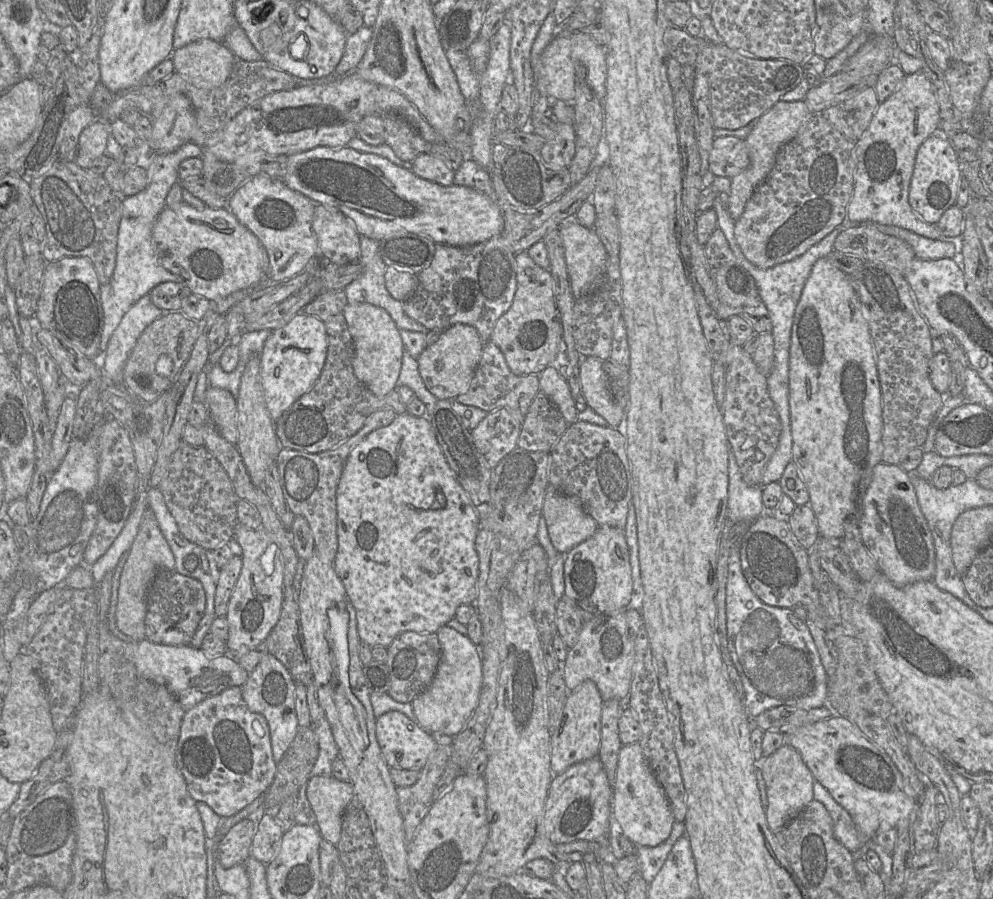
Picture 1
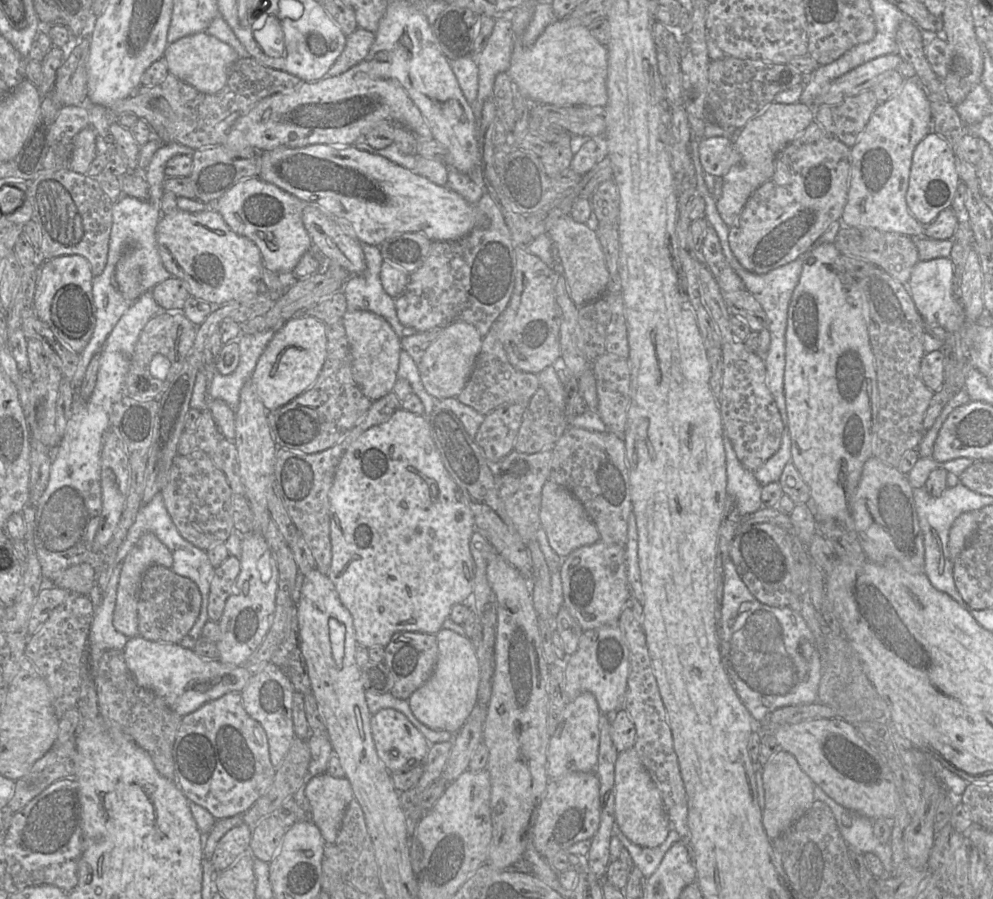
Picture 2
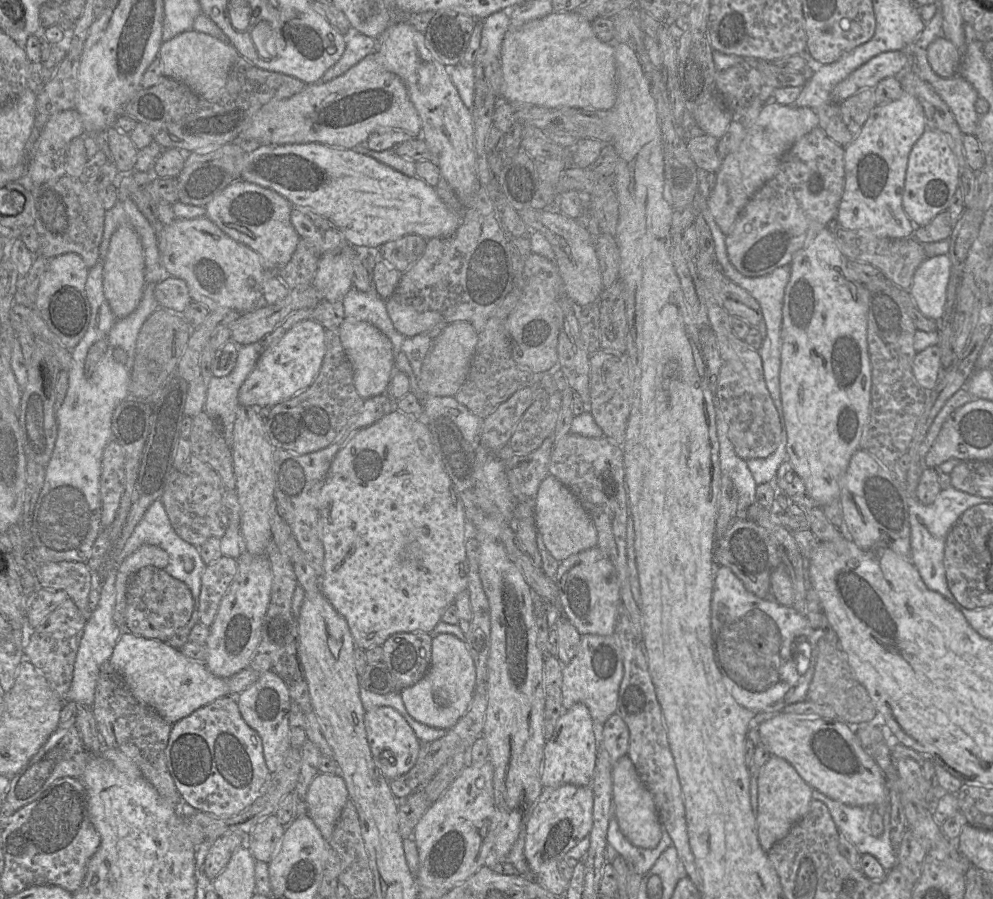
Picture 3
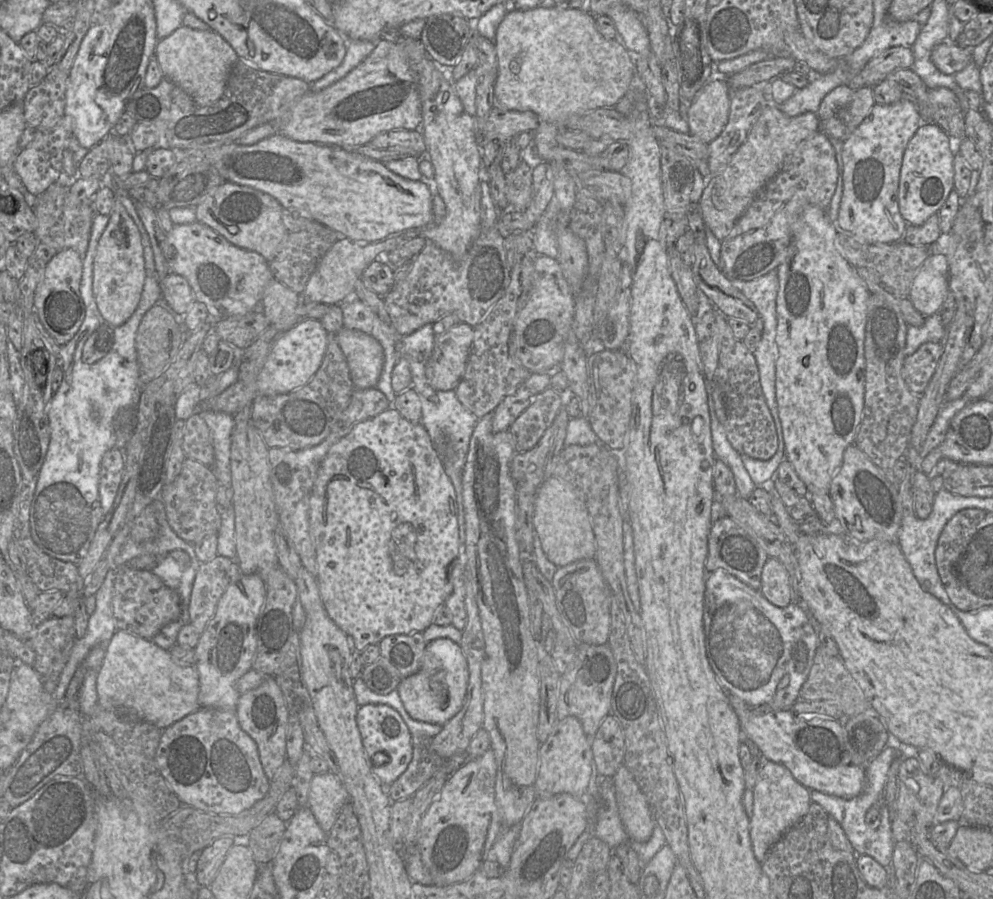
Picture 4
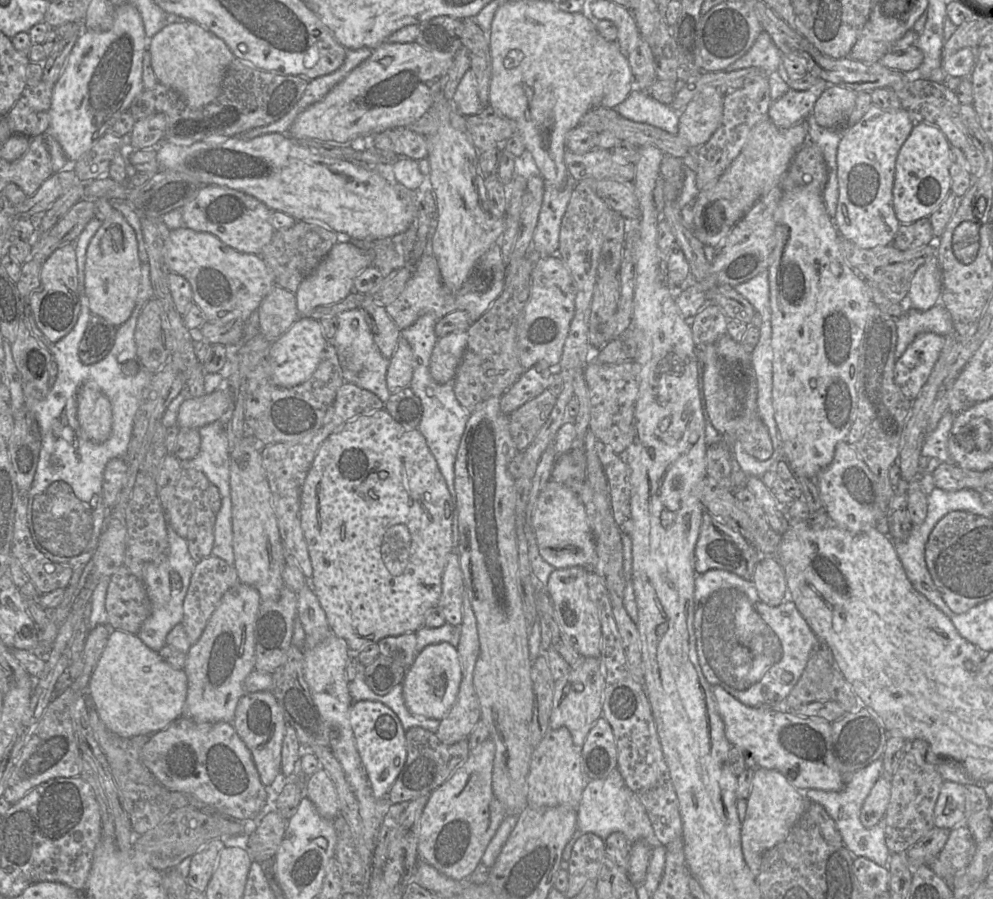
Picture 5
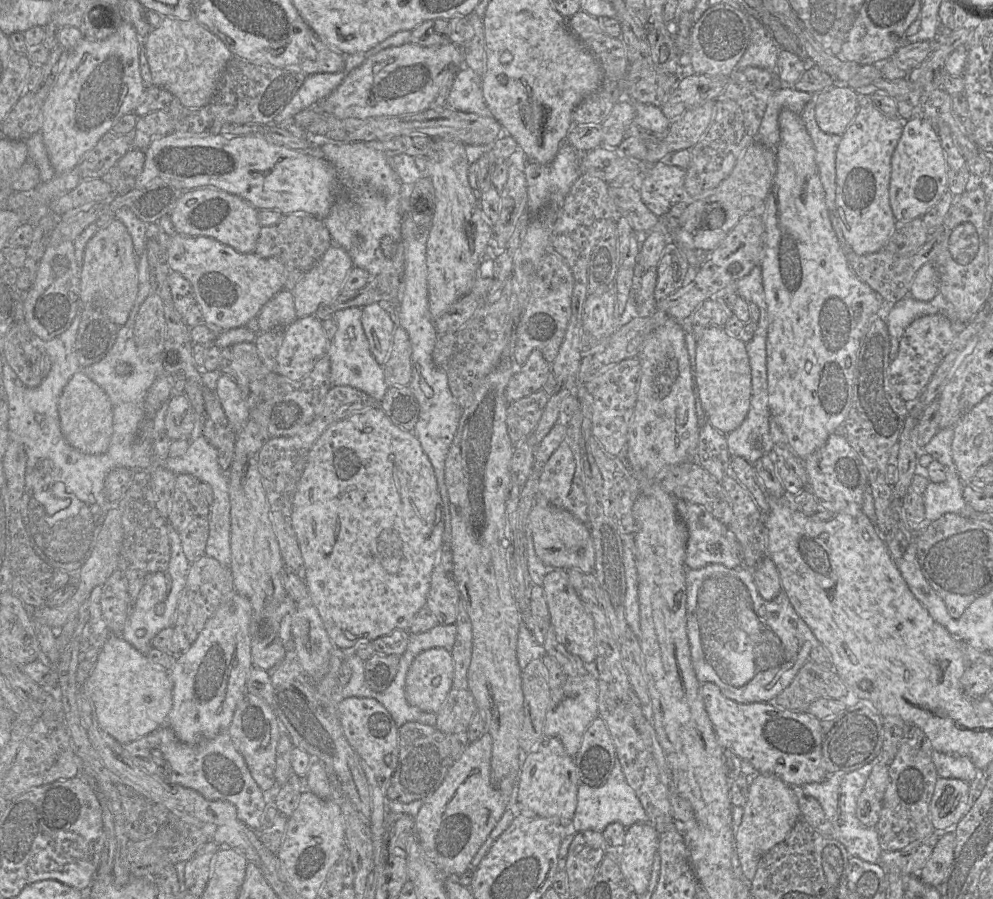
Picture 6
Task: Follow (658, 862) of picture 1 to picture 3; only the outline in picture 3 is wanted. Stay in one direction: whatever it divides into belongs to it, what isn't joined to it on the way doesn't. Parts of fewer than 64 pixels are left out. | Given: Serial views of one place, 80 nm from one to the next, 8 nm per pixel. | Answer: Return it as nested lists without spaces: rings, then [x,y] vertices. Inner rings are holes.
[[[611,817],[606,835],[607,843],[610,844],[628,864],[633,864],[637,873],[644,875],[654,865],[660,854],[670,845],[672,839],[663,828],[661,839],[654,848],[640,848],[633,845],[621,832],[616,818]]]

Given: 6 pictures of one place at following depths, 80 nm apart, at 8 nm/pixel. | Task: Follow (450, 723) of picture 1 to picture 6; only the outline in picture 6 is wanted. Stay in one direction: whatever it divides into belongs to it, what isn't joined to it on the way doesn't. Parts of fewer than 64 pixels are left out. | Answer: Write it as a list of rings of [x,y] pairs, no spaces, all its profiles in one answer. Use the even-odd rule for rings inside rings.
[[[436,647],[419,653],[406,675],[408,702],[423,711],[437,714],[451,689],[453,676],[451,652]]]

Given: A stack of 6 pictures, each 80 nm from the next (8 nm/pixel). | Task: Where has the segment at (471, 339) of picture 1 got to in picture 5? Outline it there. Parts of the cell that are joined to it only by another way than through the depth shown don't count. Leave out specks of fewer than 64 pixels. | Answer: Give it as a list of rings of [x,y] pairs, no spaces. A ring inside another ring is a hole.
[[[466,331],[451,332],[439,337],[430,359],[430,374],[439,384],[452,382],[467,345]]]

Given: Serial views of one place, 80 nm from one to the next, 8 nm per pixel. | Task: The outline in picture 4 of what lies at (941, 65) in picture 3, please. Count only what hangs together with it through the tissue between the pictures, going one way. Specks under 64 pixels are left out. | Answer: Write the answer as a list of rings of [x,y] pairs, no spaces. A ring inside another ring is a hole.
[[[944,41],[936,45],[931,53],[935,67],[946,75],[955,75],[972,60],[973,47],[959,47],[955,42]]]

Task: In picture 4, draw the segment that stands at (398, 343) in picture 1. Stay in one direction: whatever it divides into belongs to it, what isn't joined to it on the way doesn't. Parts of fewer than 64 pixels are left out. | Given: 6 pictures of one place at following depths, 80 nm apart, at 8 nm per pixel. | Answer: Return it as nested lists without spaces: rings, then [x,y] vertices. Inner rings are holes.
[[[347,328],[337,333],[355,389],[375,388],[384,365],[384,351],[372,336]]]

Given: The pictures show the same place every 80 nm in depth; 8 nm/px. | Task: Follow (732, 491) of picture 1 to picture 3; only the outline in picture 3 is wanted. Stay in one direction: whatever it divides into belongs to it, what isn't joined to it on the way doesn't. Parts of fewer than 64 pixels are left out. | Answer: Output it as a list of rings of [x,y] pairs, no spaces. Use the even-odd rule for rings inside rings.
[[[716,415],[716,424],[721,472],[732,480],[737,490],[738,513],[741,514],[755,503],[756,487],[758,485],[749,471],[746,461],[736,454],[728,439],[728,426],[721,415]]]

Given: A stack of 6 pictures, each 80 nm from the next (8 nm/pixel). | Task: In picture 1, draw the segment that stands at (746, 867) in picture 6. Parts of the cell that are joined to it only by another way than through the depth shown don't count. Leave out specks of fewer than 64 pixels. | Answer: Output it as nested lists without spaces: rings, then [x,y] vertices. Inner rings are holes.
[[[786,742],[773,754],[762,758],[760,765],[767,786],[768,805],[765,809],[767,824],[774,833],[814,799],[814,777],[800,753]]]

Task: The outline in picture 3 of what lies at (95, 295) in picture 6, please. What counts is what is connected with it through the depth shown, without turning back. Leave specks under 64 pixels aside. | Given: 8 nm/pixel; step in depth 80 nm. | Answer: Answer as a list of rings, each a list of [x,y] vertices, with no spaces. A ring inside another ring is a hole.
[[[120,225],[111,236],[103,265],[104,295],[117,319],[125,318],[137,308],[145,285],[145,259],[140,238],[130,225]]]

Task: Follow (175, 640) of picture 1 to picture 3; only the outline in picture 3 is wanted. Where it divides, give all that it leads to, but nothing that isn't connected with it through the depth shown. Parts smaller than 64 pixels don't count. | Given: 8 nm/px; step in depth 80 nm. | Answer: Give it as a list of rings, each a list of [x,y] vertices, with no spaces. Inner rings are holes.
[[[148,566],[129,580],[126,589],[125,629],[146,639],[166,642],[179,628],[185,626],[195,609],[190,589],[164,569]]]

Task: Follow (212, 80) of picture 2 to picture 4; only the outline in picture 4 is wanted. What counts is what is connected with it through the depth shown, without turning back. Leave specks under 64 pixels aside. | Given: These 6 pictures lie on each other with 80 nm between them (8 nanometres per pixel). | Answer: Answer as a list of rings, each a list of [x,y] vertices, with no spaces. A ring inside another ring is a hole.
[[[185,26],[159,40],[154,56],[164,78],[178,85],[201,107],[209,106],[220,98],[231,69],[239,59],[232,47],[216,32],[195,30]]]

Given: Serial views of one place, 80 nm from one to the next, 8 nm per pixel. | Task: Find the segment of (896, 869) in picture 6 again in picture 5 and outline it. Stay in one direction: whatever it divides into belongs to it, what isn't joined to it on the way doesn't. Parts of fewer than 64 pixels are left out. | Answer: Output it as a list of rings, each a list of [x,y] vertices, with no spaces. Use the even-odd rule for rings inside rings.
[[[933,827],[926,835],[905,851],[912,870],[922,865],[931,865],[945,846],[951,829]]]

